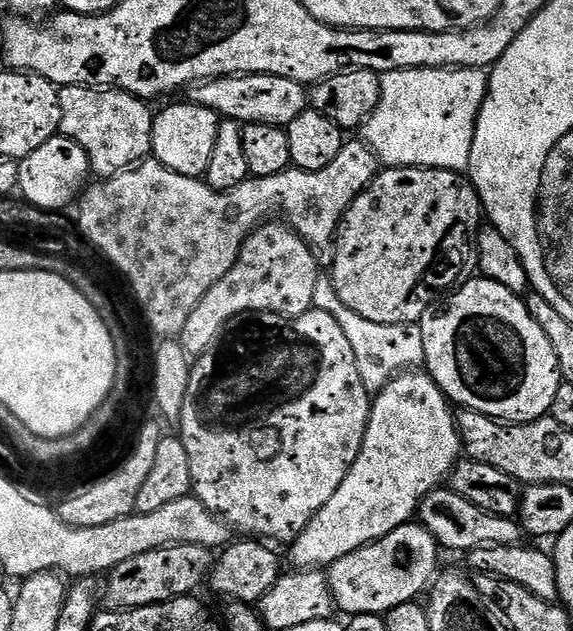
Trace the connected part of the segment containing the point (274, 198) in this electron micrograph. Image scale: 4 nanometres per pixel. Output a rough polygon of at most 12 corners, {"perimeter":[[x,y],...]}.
{"perimeter":[[145,158],[79,197],[80,232],[179,337],[272,208],[333,243],[378,161],[219,192]]}

